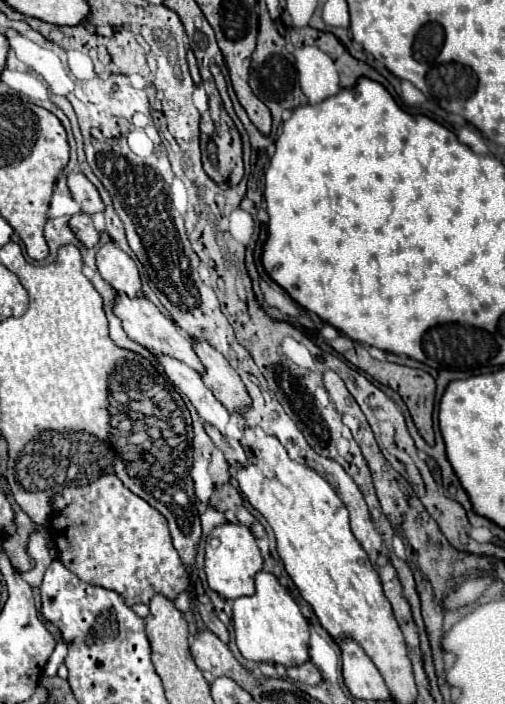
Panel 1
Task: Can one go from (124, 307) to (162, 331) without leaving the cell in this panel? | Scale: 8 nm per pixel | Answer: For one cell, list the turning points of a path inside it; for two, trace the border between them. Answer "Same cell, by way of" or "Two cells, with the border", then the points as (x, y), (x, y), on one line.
Same cell, by way of (149, 321)

